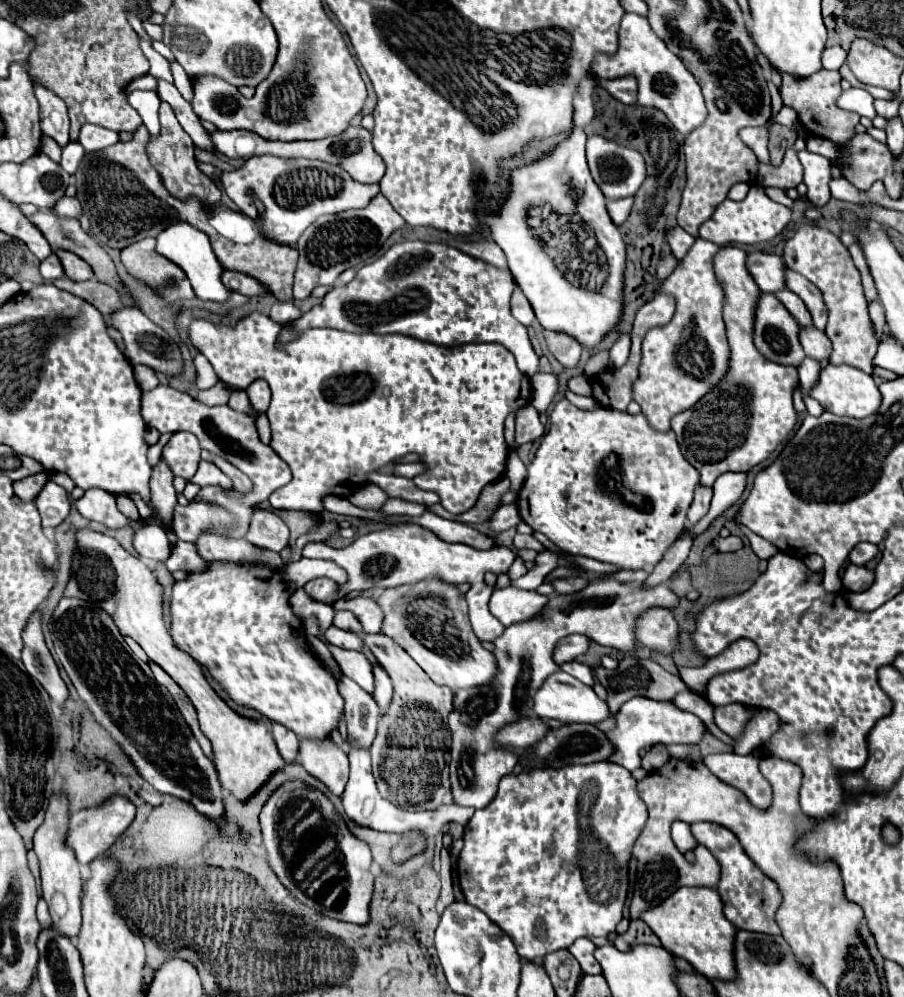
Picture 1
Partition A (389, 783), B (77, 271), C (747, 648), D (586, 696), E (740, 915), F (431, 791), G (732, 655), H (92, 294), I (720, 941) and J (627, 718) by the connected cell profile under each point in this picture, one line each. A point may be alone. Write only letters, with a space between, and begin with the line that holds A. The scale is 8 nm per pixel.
A F
B
C G
D
E
H
I
J

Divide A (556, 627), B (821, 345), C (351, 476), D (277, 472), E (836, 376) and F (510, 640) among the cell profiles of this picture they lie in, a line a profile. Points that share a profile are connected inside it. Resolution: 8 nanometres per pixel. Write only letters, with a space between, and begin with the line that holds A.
A F
B
C
D
E

